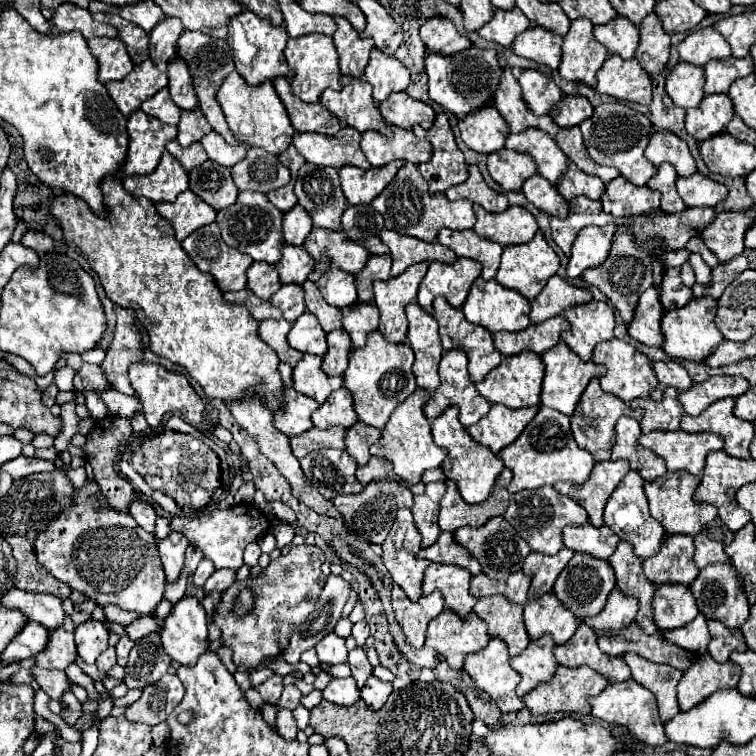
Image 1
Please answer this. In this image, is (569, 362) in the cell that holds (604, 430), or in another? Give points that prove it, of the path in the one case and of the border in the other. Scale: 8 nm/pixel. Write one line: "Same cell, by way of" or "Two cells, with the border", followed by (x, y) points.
Two cells, with the border (573, 413), (575, 413), (574, 409), (576, 409), (576, 405), (584, 394), (584, 389), (586, 389), (588, 383), (593, 378), (599, 378)

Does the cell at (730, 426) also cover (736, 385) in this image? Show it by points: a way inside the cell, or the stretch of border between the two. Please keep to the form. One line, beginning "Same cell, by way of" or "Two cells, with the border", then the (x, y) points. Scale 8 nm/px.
Two cells, with the border (685, 414), (700, 415), (706, 407), (712, 406), (720, 399), (733, 397), (735, 400)

